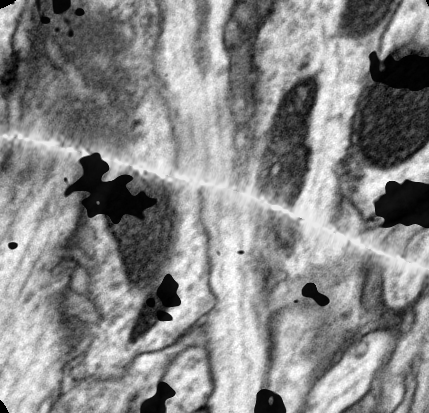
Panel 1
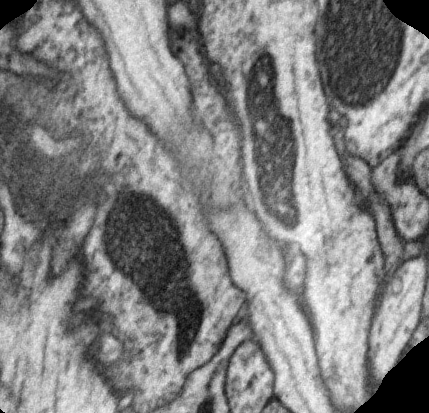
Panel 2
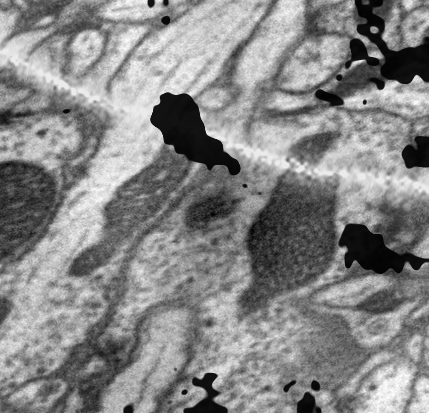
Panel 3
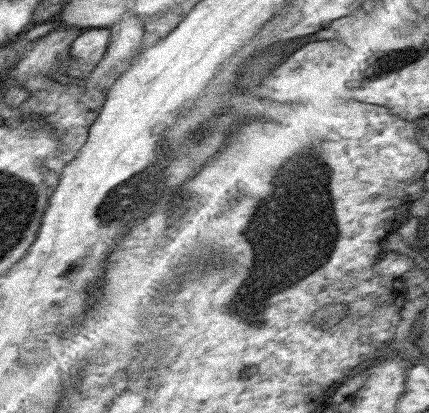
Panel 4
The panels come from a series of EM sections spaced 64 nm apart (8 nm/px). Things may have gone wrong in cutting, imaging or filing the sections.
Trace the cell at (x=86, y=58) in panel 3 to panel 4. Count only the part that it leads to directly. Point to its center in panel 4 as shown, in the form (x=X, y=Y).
(x=91, y=45)

